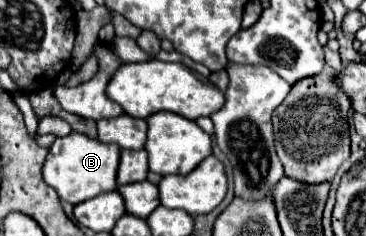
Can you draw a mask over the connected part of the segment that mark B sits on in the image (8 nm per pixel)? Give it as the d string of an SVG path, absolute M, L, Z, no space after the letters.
M70 133L66 137L58 137L48 153L44 163L44 179L48 185L56 189L56 193L68 203L82 203L94 199L100 193L108 193L116 189L116 169L120 161L120 147L106 145L98 139L90 139L82 133Z

